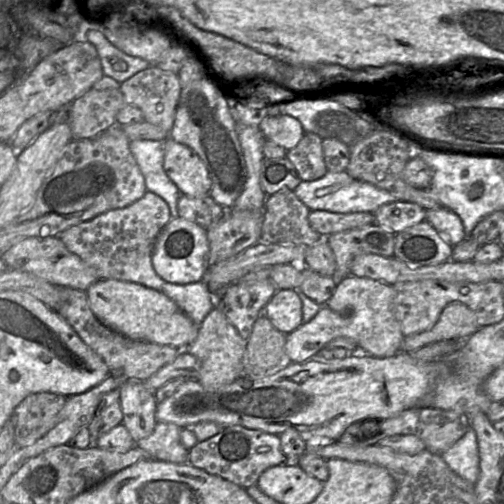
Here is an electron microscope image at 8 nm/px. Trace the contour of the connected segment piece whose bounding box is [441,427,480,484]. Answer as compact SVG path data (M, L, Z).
M471 427L441 457L456 474L475 484L480 472L479 452L476 433Z

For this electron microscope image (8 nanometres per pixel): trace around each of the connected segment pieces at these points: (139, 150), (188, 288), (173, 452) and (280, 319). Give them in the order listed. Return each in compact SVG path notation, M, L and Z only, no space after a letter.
M133 140L129 141L129 149L144 177L147 191L167 203L172 219L178 218L177 204L182 194L164 171L164 141Z
M204 281L190 284L173 284L166 282L161 292L197 325L200 325L215 307L215 299Z
M158 421L152 434L135 443L135 446L146 451L153 459L176 464L186 463L189 450L181 442L182 429L174 423Z
M278 289L263 309L272 325L284 334L289 334L302 323L303 304L296 289Z

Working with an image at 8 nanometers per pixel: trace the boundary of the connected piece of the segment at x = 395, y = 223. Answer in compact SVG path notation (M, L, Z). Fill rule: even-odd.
M400 200L381 205L373 214L376 224L394 233L423 222L426 218L426 210L423 207Z

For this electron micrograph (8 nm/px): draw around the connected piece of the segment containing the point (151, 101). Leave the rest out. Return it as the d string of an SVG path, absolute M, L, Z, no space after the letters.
M150 65L121 83L120 89L125 104L139 108L144 121L170 132L181 92L177 74Z

